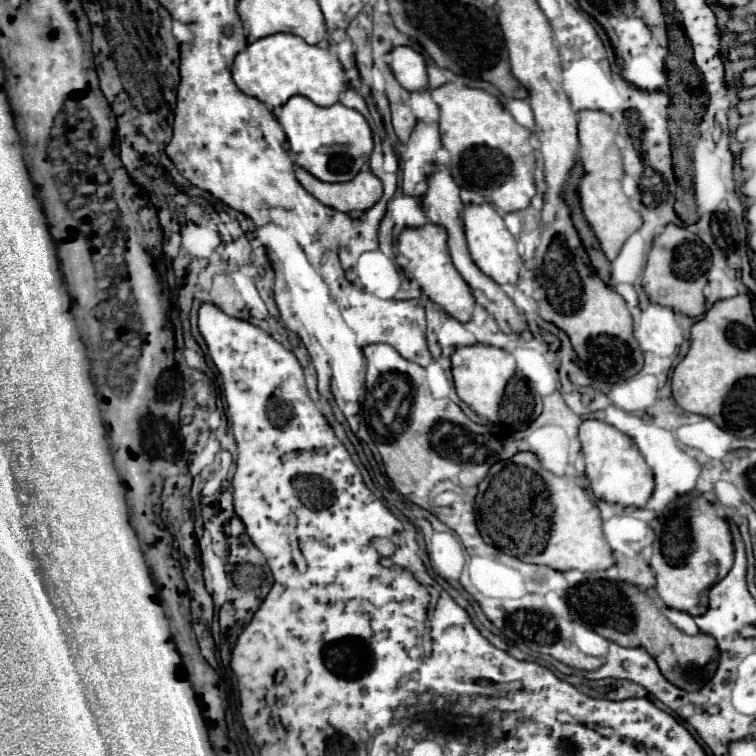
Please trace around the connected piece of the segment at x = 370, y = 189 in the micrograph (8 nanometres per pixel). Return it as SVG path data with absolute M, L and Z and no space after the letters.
M297 168L295 174L309 194L313 194L321 204L339 212L365 212L383 196L383 184L379 178L375 178L375 174L371 174L369 168L363 168L351 182L343 184L319 182L303 168Z

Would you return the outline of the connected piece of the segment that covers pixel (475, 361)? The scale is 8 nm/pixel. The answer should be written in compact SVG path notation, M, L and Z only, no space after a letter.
M473 344L473 346L457 348L451 356L451 362L453 362L453 378L455 378L455 388L459 398L465 404L469 404L481 418L497 422L497 412L499 412L505 386L515 374L513 356L495 346Z

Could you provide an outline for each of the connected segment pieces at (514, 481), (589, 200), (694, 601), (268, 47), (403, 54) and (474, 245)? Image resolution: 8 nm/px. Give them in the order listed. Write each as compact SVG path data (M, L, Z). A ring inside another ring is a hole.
M519 452L509 460L495 462L485 480L479 484L479 494L475 500L477 528L487 544L503 550L509 556L515 556L529 564L545 564L553 570L571 570L577 568L581 572L607 570L615 564L611 548L601 532L601 516L599 508L587 496L583 488L567 478L559 478L545 470L533 452Z
M581 110L579 112L579 158L583 164L583 178L579 184L579 198L581 210L589 226L593 228L601 250L605 252L607 260L615 260L625 240L641 226L639 212L633 210L631 200L623 192L623 160L621 152L615 146L615 130L613 118L599 110Z
M687 494L681 496L677 502L673 502L665 514L663 514L663 532L661 538L657 540L651 556L651 570L655 572L657 584L655 590L659 598L665 602L665 606L687 612L691 616L701 616L707 610L707 592L709 588L719 582L721 578L727 576L727 572L733 566L733 542L731 542L731 532L727 520L719 518L709 504L709 500L703 494Z
M273 34L249 44L233 62L233 80L241 92L269 106L283 106L291 96L305 96L317 106L331 106L347 88L345 70L327 48L311 46L295 34Z
M395 46L389 52L389 66L403 88L409 92L423 92L429 90L425 60L423 56L413 50L411 46Z
M487 202L485 204L469 204L469 206L465 206L463 222L465 222L465 236L467 236L467 244L469 244L469 252L471 252L473 262L489 278L493 278L497 284L501 284L501 286L503 284L515 284L523 260L517 252L515 238L505 228L501 214Z

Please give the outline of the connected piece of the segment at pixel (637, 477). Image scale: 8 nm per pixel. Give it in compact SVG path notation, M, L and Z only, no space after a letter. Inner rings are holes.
M585 420L579 426L579 440L581 440L581 452L585 456L585 474L591 480L591 490L595 498L621 504L621 506L635 506L643 508L651 494L653 494L653 470L647 466L645 458L637 450L635 442L613 428L611 424L605 424L601 420Z

